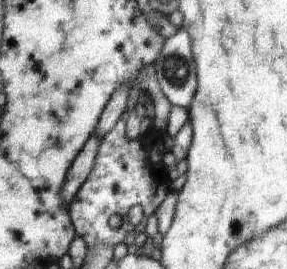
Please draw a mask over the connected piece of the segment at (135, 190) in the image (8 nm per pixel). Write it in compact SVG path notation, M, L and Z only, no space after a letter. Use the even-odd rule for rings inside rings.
M126 117L120 118L114 127L103 135L96 152L95 162L86 181L76 192L74 199L68 205L69 216L73 221L77 236L81 237L88 248L98 244L108 244L112 249L130 231L144 232L150 215L170 191L171 182L167 175L168 167L162 163L164 150L162 135L166 130L150 130L135 140L126 138ZM133 205L142 205L143 217L137 225L128 221L128 211ZM120 215L122 223L118 229L110 226L110 217Z

